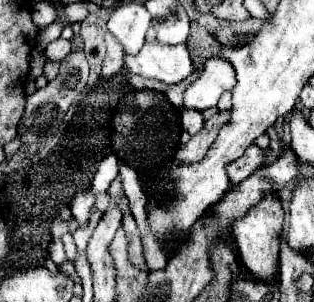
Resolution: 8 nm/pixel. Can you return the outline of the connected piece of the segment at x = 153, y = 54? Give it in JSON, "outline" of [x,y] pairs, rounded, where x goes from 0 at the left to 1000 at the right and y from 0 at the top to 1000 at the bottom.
{"outline":[[[497,129],[465,136],[433,182],[395,182],[395,222],[529,281],[561,281],[618,235],[592,149],[529,149]]]}

